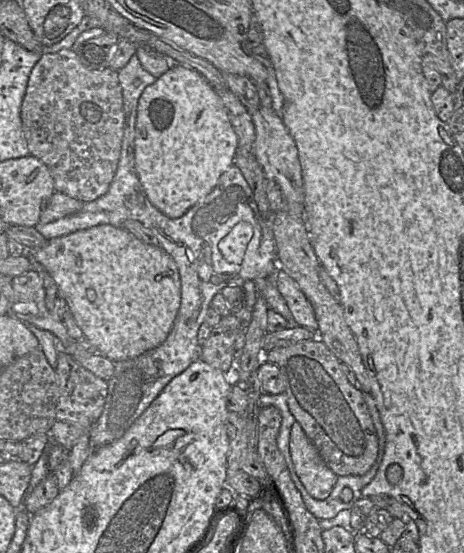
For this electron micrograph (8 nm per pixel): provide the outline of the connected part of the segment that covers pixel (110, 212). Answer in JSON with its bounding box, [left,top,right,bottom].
[34,54,298,449]

